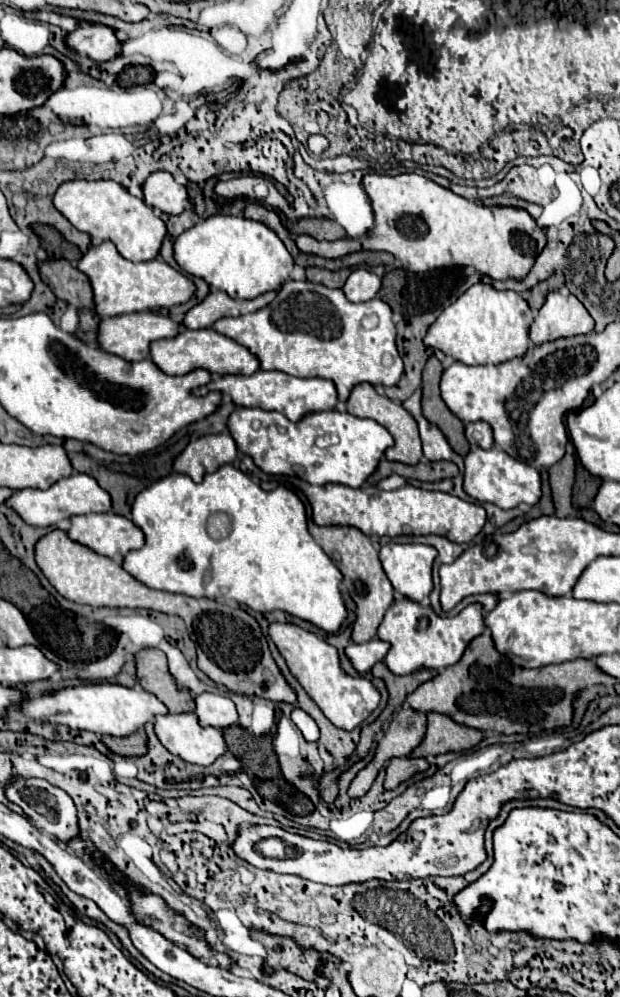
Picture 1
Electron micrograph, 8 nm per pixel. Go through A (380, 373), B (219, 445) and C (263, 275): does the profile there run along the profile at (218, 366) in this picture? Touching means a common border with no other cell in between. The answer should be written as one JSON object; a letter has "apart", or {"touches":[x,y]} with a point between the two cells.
{"A":{"touches":[238,343]},"B":"apart","C":"apart"}

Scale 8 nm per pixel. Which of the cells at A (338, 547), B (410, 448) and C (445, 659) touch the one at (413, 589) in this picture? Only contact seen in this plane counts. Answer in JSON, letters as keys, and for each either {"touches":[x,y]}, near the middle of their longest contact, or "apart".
{"A":{"touches":[385,573]},"B":"apart","C":{"touches":[411,599]}}

